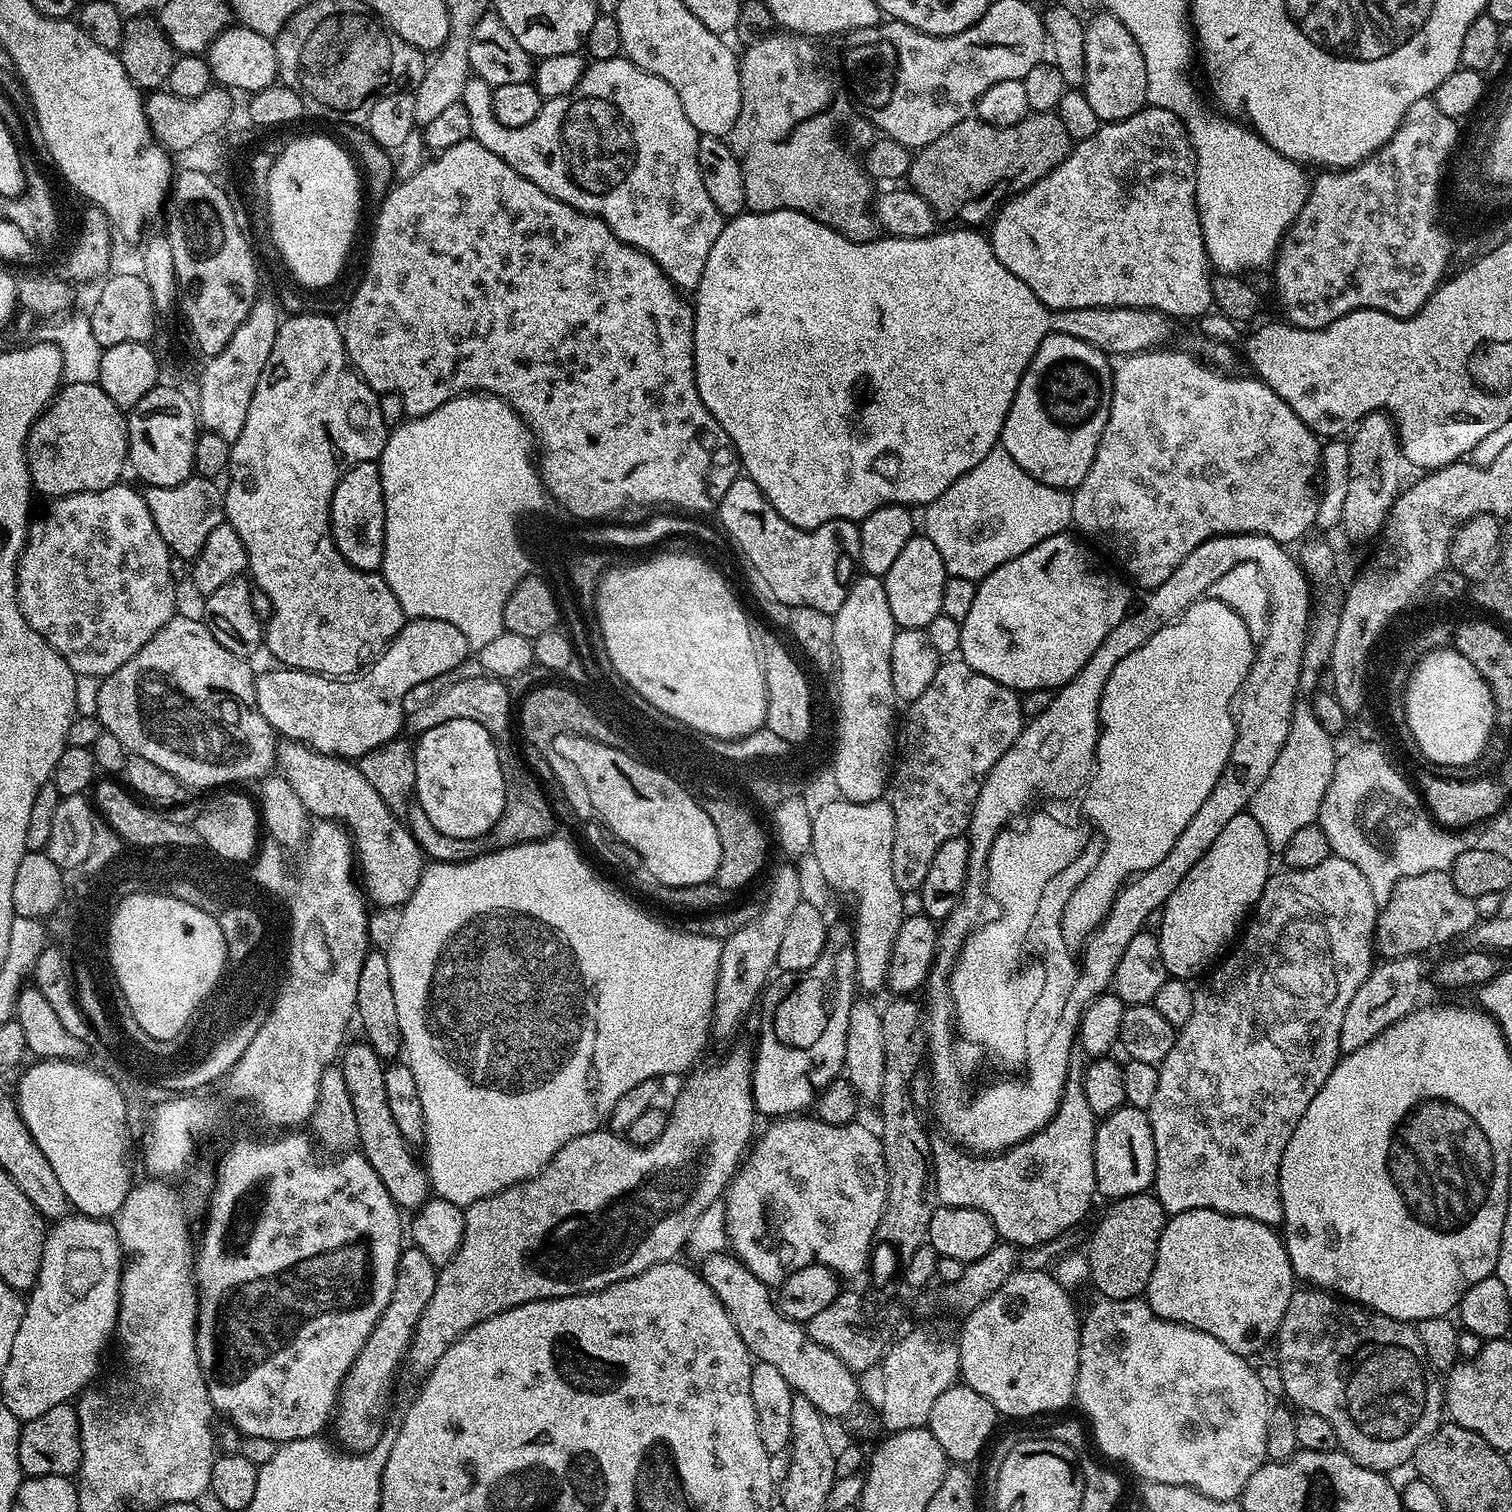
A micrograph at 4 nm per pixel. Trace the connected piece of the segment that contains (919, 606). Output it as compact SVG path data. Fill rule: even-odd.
M913 534L906 546L902 546L902 554L894 558L894 566L890 566L882 579L886 586L886 598L890 598L890 614L894 614L894 622L900 628L924 629L935 616L941 615L946 573L942 554L938 554L928 536Z

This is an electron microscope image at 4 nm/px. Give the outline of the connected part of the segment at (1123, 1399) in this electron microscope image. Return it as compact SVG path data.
M1103 1298L1097 1299L1097 1304L1093 1306L1088 1312L1088 1317L1083 1317L1080 1326L1080 1353L1078 1354L1078 1374L1076 1375L1076 1394L1074 1397L1075 1403L1080 1403L1082 1411L1088 1415L1087 1423L1090 1425L1090 1436L1096 1444L1109 1456L1112 1460L1121 1460L1124 1464L1129 1464L1138 1475L1141 1476L1140 1480L1154 1483L1168 1483L1176 1487L1188 1485L1201 1492L1203 1495L1209 1496L1211 1499L1218 1500L1236 1500L1240 1493L1243 1492L1246 1482L1250 1482L1250 1474L1254 1474L1254 1470L1258 1470L1261 1464L1266 1460L1266 1430L1268 1429L1268 1413L1270 1411L1270 1398L1266 1394L1266 1389L1263 1388L1262 1382L1258 1382L1258 1374L1253 1365L1248 1365L1249 1361L1245 1357L1240 1356L1234 1350L1230 1350L1230 1346L1222 1346L1222 1342L1218 1342L1218 1338L1210 1338L1210 1334L1206 1334L1197 1328L1191 1328L1185 1324L1175 1324L1173 1320L1163 1320L1158 1314L1154 1314L1154 1310L1148 1305L1147 1299L1137 1298L1134 1300L1106 1300Z

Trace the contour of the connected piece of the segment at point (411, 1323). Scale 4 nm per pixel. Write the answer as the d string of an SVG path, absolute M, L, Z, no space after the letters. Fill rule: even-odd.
M408 1246L401 1251L396 1285L390 1302L340 1384L334 1426L336 1424L336 1436L340 1439L341 1449L353 1454L363 1454L370 1451L385 1435L384 1424L380 1419L388 1412L392 1379L399 1368L401 1371L402 1361L408 1353L408 1343L412 1340L412 1331L416 1329L426 1302L430 1302L430 1297L434 1294L437 1271L437 1265L432 1264L430 1258L422 1254L422 1250Z

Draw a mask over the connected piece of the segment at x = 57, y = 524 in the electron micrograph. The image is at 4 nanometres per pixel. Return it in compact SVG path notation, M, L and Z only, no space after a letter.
M126 484L53 499L49 503L52 505L29 523L28 537L16 563L16 593L22 618L66 658L77 676L103 678L118 670L178 612L176 584L172 581L174 557L162 534L158 534L158 526L154 526L143 495Z

